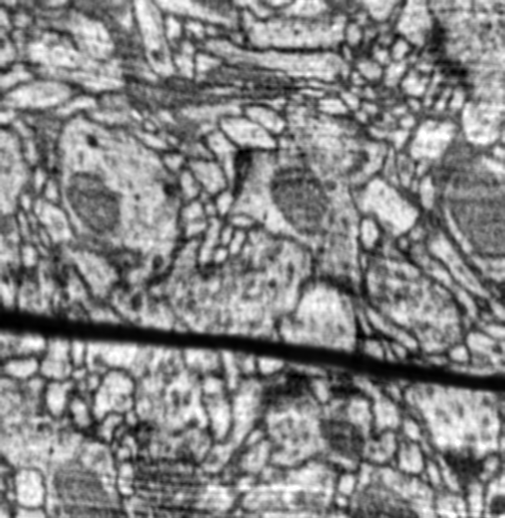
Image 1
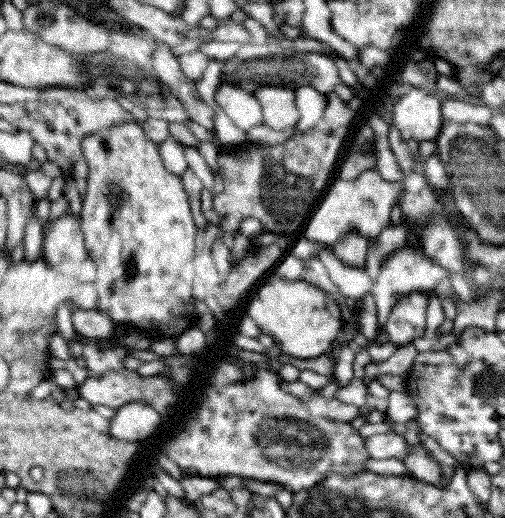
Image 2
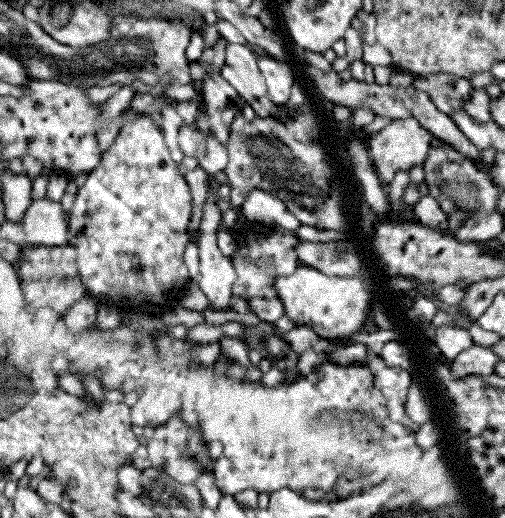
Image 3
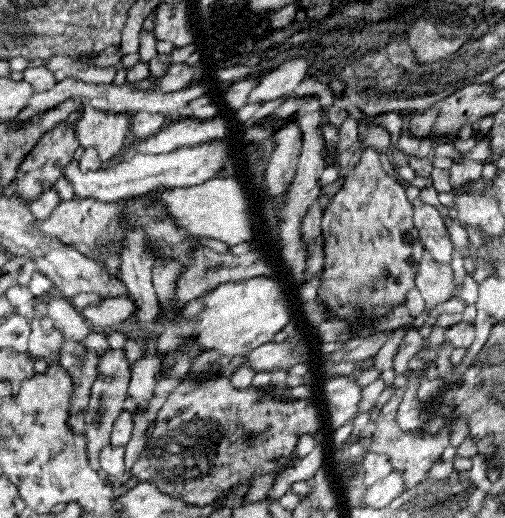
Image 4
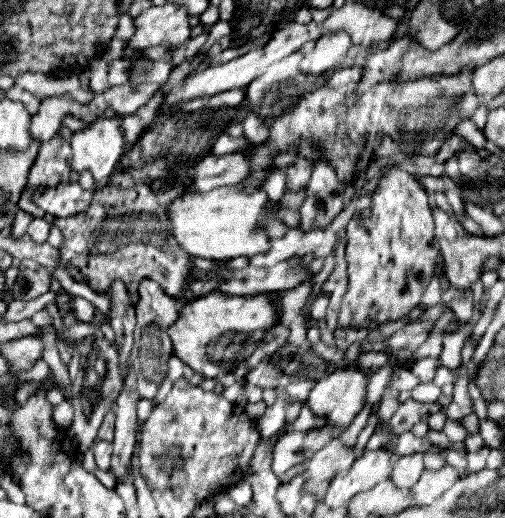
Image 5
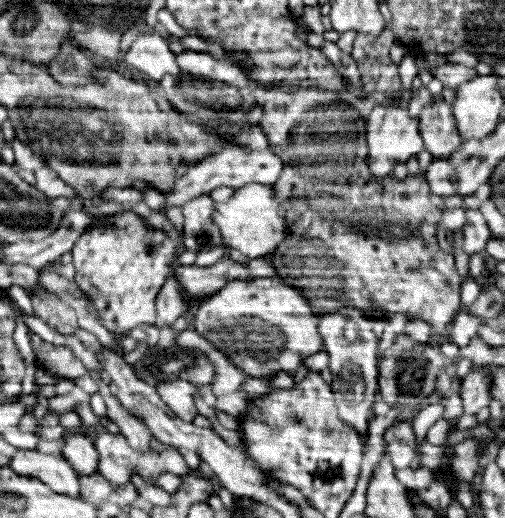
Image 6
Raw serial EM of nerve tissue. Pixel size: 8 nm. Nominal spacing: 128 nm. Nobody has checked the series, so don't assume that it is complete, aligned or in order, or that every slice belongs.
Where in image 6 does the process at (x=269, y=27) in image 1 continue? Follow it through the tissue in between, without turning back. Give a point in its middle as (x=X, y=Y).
(x=351, y=10)

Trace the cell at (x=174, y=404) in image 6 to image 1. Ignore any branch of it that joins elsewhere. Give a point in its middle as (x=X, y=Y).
(x=114, y=393)

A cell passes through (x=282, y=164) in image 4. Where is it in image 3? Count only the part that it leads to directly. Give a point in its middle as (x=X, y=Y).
(x=222, y=101)

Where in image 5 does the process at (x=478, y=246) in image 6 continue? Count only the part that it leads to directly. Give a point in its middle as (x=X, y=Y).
(x=38, y=230)

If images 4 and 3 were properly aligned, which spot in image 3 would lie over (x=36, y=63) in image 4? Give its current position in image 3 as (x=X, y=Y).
(x=467, y=80)

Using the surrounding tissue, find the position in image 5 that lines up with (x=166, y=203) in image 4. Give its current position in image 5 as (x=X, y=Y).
(x=150, y=216)

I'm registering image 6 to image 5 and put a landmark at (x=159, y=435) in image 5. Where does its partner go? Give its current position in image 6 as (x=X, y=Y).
(x=340, y=432)

